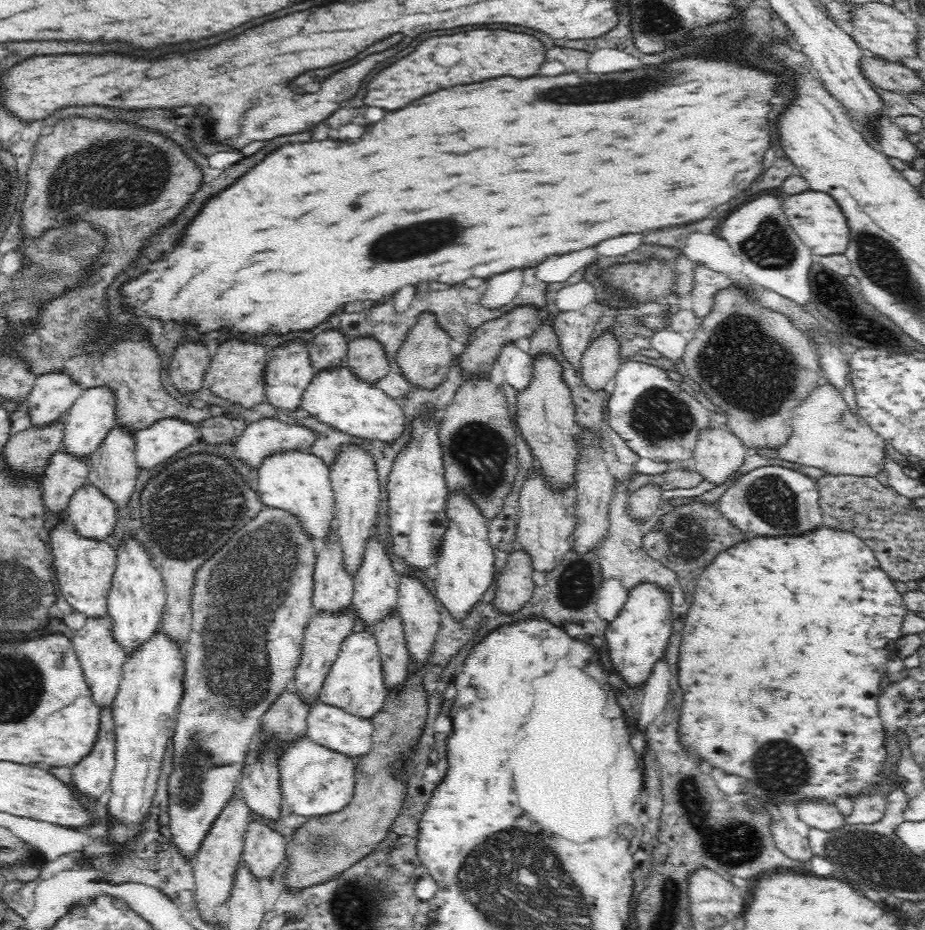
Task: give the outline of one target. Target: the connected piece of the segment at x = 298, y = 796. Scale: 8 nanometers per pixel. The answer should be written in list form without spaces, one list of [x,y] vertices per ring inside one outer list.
[[[302,736],[286,743],[277,760],[281,802],[300,816],[320,816],[340,810],[351,797],[355,758],[330,750]]]

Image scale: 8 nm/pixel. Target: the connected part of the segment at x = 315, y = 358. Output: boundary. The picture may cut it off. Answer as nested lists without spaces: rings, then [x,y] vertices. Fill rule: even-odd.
[[[339,328],[316,334],[305,344],[309,363],[318,370],[342,366],[347,342]]]

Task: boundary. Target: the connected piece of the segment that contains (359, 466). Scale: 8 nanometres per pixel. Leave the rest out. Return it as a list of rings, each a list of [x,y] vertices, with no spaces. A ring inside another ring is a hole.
[[[344,446],[329,466],[330,489],[334,497],[334,516],[325,542],[337,542],[342,553],[342,568],[346,574],[355,574],[362,565],[366,542],[374,533],[378,504],[382,502],[382,484],[378,481],[371,456],[361,448]]]

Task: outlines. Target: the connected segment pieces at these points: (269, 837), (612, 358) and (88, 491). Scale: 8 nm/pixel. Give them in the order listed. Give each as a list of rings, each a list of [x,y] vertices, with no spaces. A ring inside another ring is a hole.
[[[250,820],[244,833],[242,850],[240,853],[239,864],[243,866],[254,878],[270,878],[275,877],[276,870],[283,864],[284,845],[287,838],[276,830],[272,830],[268,826],[258,821]]]
[[[604,332],[592,338],[576,368],[581,386],[588,390],[605,390],[621,362],[620,342],[613,333]]]
[[[86,484],[70,496],[65,524],[78,536],[104,541],[114,530],[118,514],[110,499]]]

